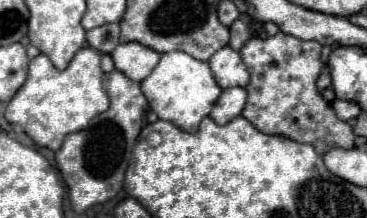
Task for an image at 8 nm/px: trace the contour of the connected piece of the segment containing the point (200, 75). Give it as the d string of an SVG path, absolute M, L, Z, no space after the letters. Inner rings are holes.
M168 52L162 54L152 74L142 80L142 92L150 104L150 110L156 112L158 118L172 122L186 132L198 132L200 120L210 114L222 88L216 84L208 62L196 60L186 52Z

